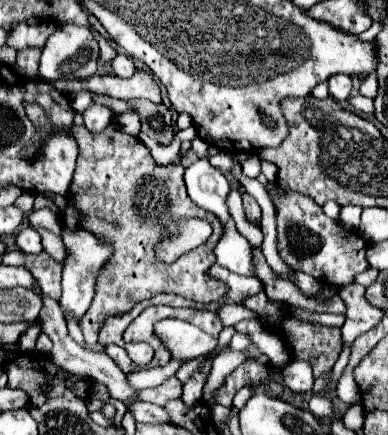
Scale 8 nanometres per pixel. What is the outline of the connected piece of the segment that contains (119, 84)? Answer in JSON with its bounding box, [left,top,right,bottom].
[49,70,161,104]

